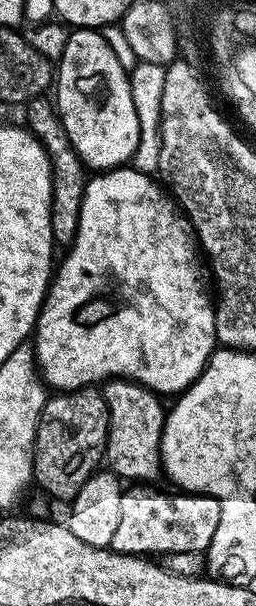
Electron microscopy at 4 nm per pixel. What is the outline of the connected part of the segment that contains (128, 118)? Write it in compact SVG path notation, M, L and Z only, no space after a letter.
M95 28L72 29L53 78L53 101L65 132L76 156L91 172L126 167L139 142L139 120L128 67L123 67L114 48L99 34Z

